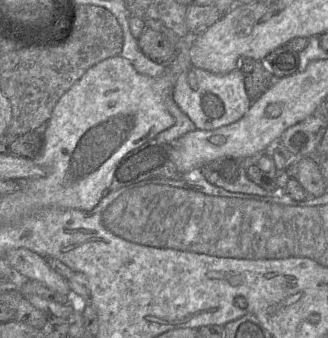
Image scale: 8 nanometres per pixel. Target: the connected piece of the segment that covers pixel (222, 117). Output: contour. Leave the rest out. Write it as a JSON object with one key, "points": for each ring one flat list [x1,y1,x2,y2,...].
{"points":[[192,66,178,76,172,97,198,130,214,130,238,121,253,102,246,93,244,77,239,68,227,74,215,74]]}

